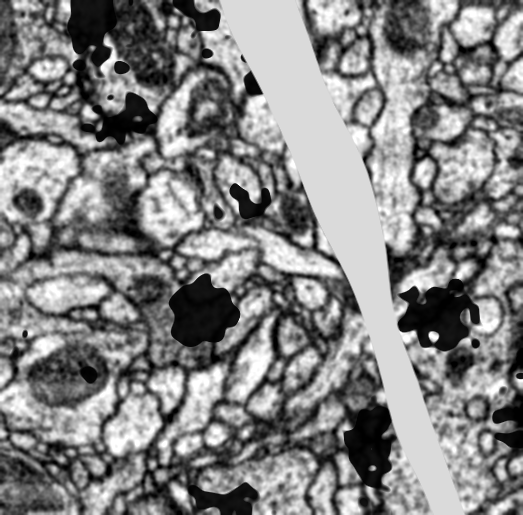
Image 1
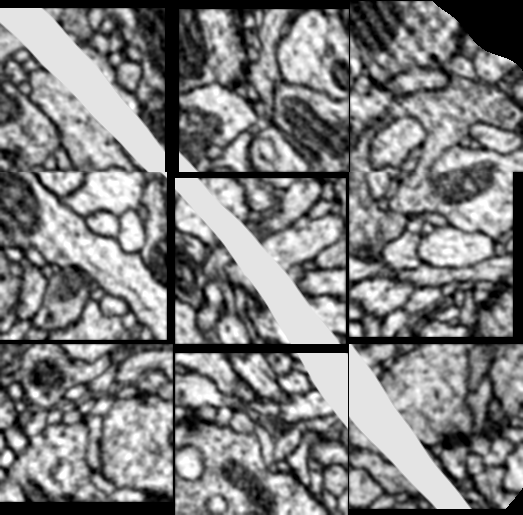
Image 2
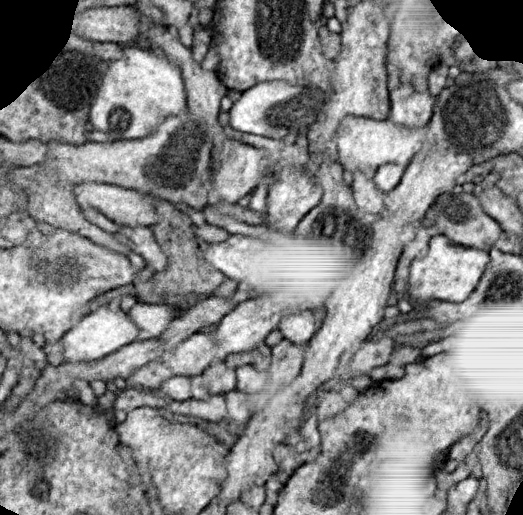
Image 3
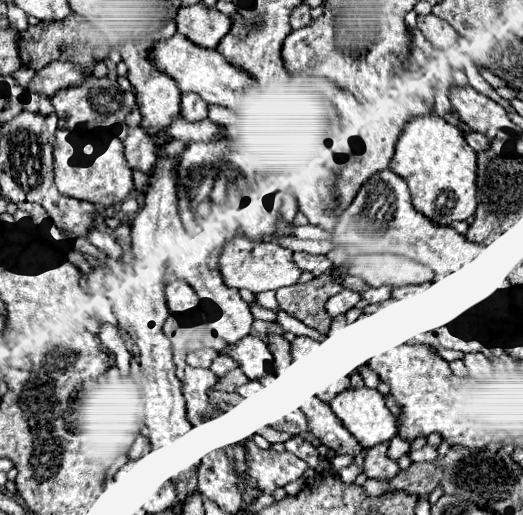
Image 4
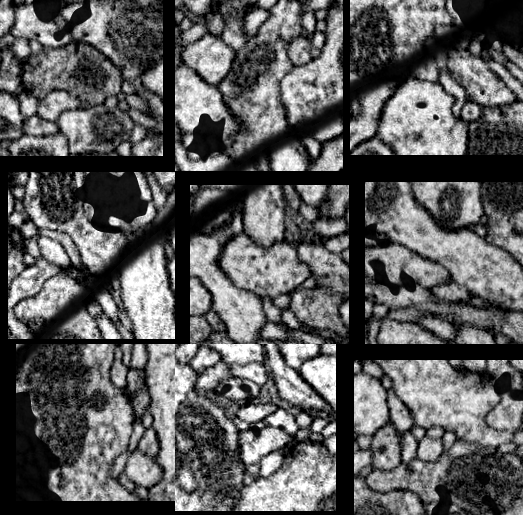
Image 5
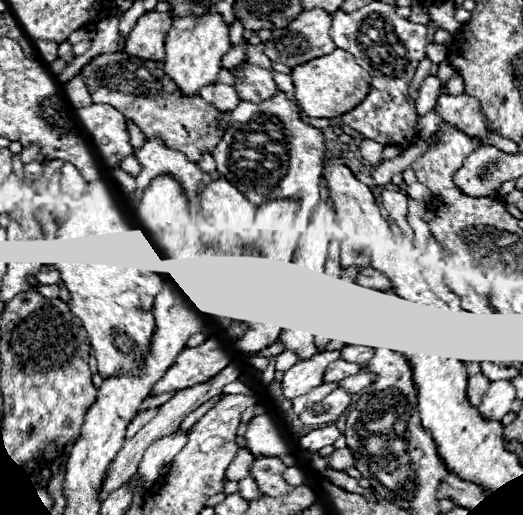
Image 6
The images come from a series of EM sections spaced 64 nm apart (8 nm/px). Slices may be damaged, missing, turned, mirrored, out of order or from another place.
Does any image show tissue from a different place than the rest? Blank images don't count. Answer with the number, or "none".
none

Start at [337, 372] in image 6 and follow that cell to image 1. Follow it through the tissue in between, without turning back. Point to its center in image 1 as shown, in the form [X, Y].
[267, 404]

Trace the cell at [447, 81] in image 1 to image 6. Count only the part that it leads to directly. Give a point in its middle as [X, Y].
[329, 0]

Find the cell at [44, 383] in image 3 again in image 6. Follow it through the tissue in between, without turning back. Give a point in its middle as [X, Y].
[267, 470]

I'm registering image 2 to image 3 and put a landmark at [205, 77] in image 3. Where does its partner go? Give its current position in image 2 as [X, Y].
[257, 61]

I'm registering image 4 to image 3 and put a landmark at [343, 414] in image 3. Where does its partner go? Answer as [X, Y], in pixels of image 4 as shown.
[100, 346]

